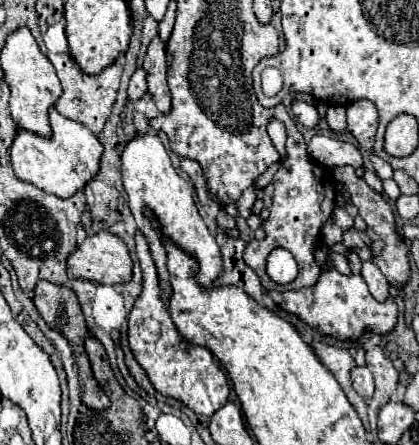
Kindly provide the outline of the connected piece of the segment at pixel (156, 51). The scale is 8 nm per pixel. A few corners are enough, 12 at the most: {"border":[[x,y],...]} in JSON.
{"border":[[153,38],[145,56],[149,94],[171,112],[165,44]]}

